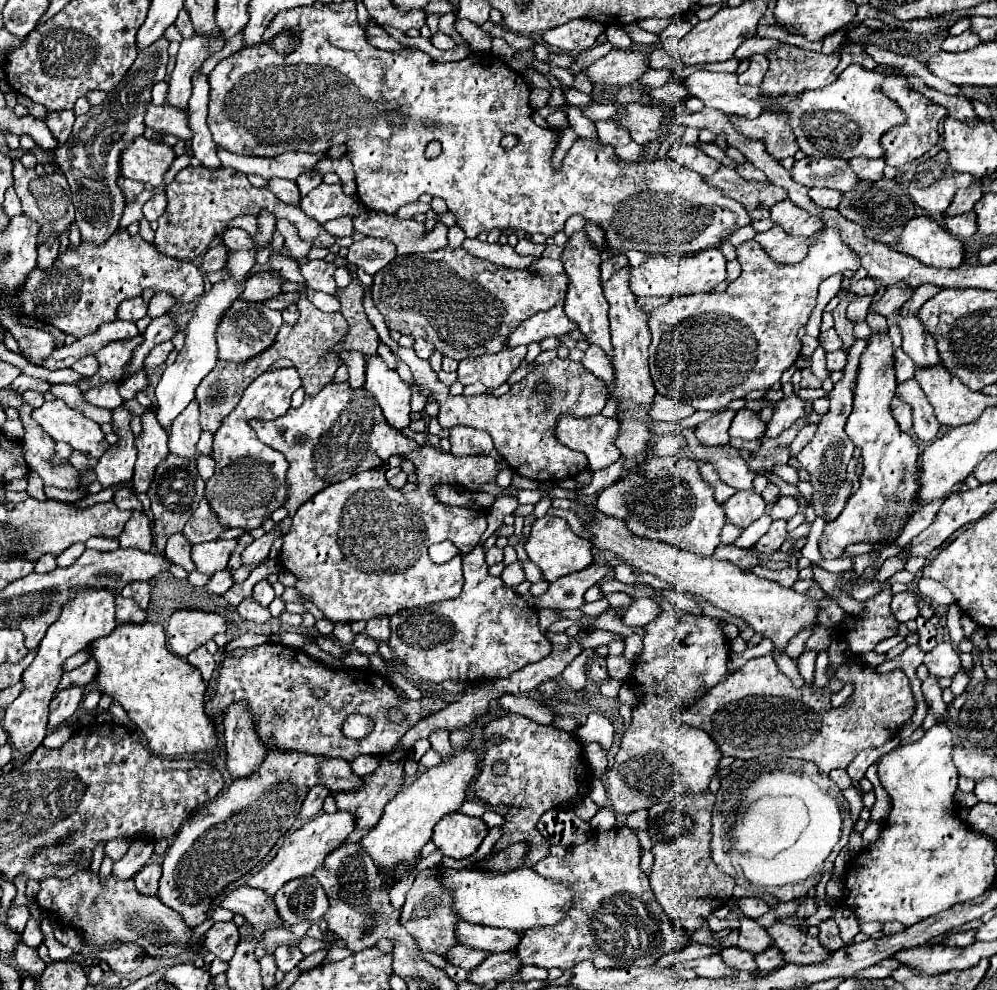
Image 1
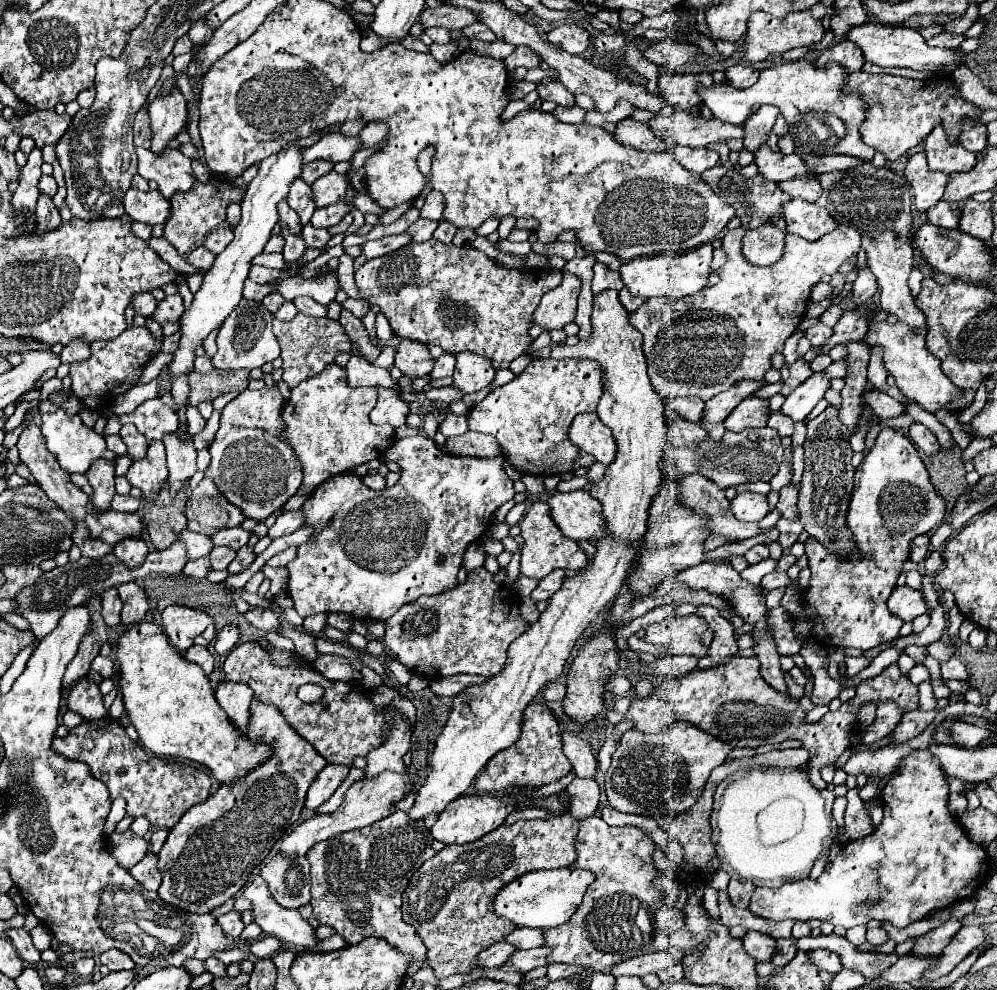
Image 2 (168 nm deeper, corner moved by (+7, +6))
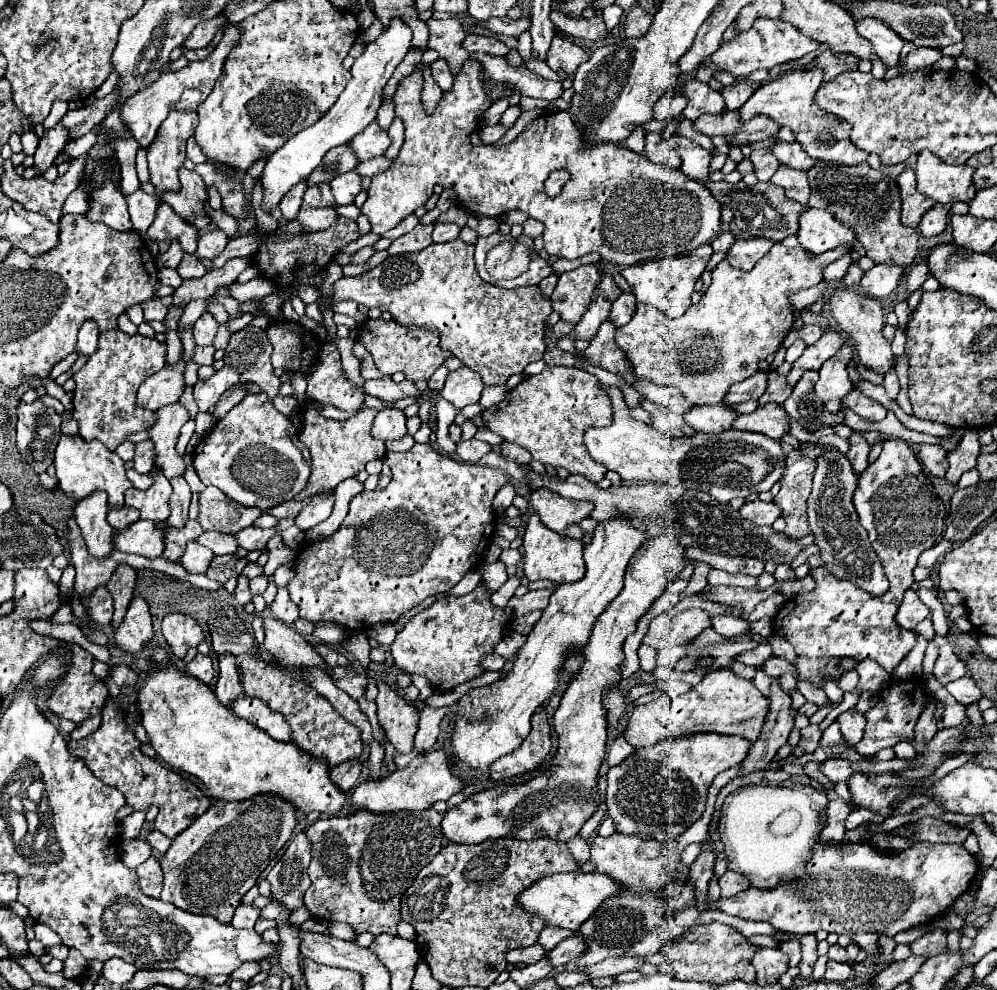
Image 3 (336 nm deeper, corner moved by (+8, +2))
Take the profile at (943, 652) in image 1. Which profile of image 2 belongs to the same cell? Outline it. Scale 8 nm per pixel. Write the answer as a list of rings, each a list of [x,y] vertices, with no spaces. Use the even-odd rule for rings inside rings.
[[[950,657],[948,661],[942,661],[940,669],[942,669],[944,679],[968,679],[966,665],[958,657]]]

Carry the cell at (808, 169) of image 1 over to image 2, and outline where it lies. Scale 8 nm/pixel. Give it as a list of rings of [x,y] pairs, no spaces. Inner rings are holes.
[[[762,145],[758,149],[756,165],[758,165],[760,173],[774,183],[790,181],[796,177],[814,177],[816,179],[816,175],[806,167],[806,163],[802,161],[800,155],[796,155],[796,153],[792,153],[792,155],[772,153],[768,149],[768,145]]]

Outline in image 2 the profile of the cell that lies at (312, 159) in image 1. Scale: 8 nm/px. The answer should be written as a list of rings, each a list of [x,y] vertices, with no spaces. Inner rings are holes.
[[[328,133],[322,135],[314,145],[302,147],[302,165],[308,165],[316,159],[328,159],[330,163],[338,161],[348,161],[354,151],[358,151],[360,145],[356,143],[356,137],[344,137],[342,133]]]

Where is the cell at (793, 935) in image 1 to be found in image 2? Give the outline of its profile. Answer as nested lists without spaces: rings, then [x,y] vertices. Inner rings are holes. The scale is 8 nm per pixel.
[[[816,949],[816,951],[808,951],[808,961],[812,965],[816,965],[818,969],[826,969],[830,973],[838,973],[842,969],[842,963],[840,963],[840,957],[834,953],[834,951],[828,951],[828,949]]]

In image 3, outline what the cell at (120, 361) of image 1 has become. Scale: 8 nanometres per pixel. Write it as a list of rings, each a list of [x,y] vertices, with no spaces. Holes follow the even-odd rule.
[[[119,329],[101,333],[99,349],[89,357],[87,365],[73,375],[77,383],[73,395],[73,419],[79,423],[79,437],[85,441],[101,441],[107,449],[115,451],[129,435],[153,427],[157,415],[155,411],[137,405],[137,389],[149,375],[163,369],[165,355],[165,343],[153,337],[143,337],[139,333],[127,335]]]

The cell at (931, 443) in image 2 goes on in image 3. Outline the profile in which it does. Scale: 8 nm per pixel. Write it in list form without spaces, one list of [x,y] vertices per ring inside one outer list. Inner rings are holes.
[[[925,443],[919,445],[919,459],[931,475],[945,477],[949,463],[947,463],[947,451],[941,445],[925,445]]]

